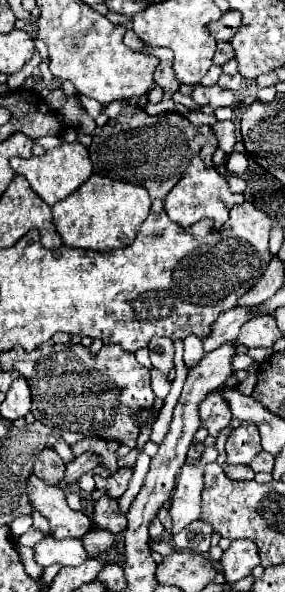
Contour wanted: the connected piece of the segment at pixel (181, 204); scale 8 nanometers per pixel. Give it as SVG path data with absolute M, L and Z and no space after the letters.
M195 156L189 164L189 168L185 170L183 178L179 180L179 184L167 194L165 198L165 212L167 216L177 222L179 226L191 226L203 218L211 218L215 220L215 226L223 226L229 218L229 210L235 204L241 204L245 198L243 194L233 194L225 182L225 178L215 170L215 168L207 168L199 156Z

